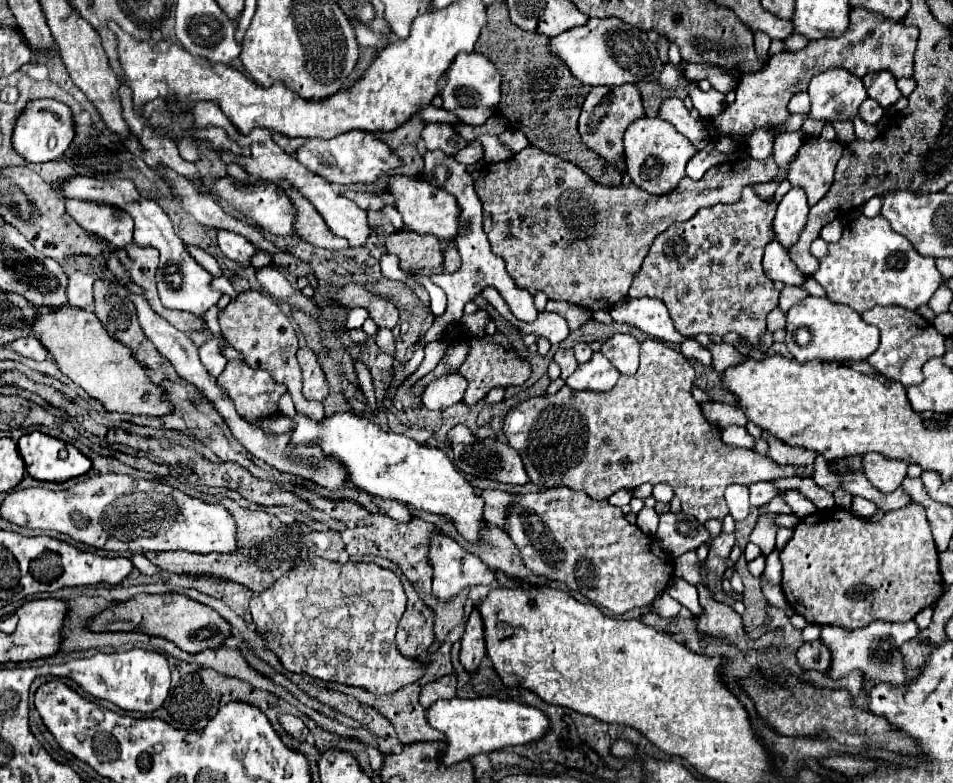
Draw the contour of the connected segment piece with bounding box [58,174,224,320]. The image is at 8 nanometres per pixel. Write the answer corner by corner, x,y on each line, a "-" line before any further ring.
66,176
60,184
60,190
66,198
80,198
80,200
96,200
96,202
108,202
116,204
118,208
126,210
134,218
134,242
140,246
154,246
160,250
160,264
158,264
158,294
162,300
162,306
174,308
180,312
190,312
196,318
204,320
204,314
218,304
218,300
224,296
224,292
212,290
210,284
214,276
204,270
184,248
184,242
174,232
172,222
168,214
152,200
142,198
134,184
130,180
98,180
92,176

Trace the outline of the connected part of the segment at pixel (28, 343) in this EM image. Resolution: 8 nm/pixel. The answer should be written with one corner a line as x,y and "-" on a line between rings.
34,336
14,340
14,342
10,344
10,348
12,348
14,352
18,352
18,354
22,354
22,356
26,356
26,358
38,360
38,362
42,362
42,360
48,358
48,350
46,350
44,344
42,344
38,338
34,338

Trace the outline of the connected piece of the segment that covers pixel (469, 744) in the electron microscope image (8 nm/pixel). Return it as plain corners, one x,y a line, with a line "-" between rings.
494,696
474,700
462,700
462,698
436,700
436,704
432,704
426,710
426,718
432,728
444,732
446,736
446,752
442,756
444,764
456,764
476,754
488,754
502,748
540,740
550,726
548,716
542,714
540,710
518,702
502,702

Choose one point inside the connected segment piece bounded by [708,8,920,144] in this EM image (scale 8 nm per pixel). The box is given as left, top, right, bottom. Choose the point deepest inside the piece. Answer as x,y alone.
872,43

